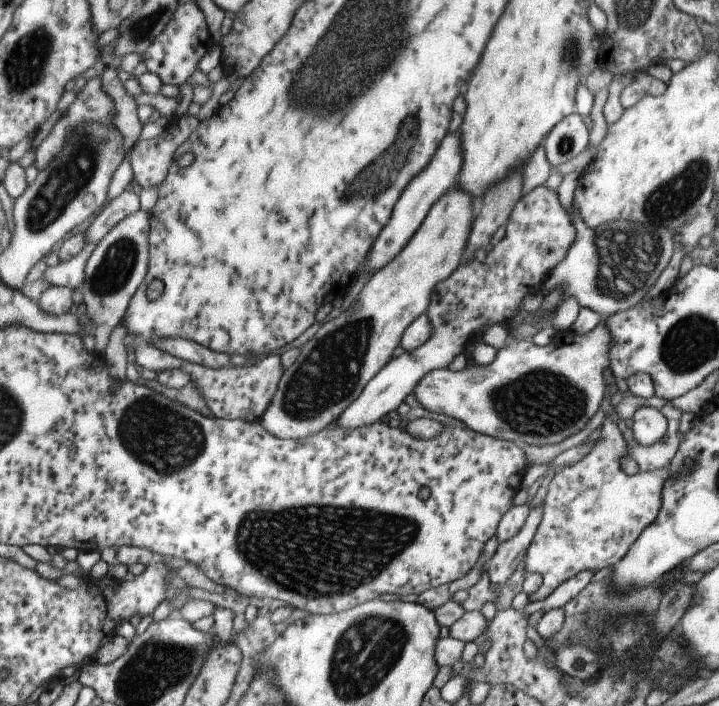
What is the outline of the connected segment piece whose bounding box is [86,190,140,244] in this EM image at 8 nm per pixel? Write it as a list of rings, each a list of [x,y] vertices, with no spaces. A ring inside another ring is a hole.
[[[125,190],[118,197],[108,200],[104,210],[87,228],[87,244],[98,244],[115,224],[118,224],[128,215],[134,214],[138,209],[140,209],[139,196],[134,191]]]

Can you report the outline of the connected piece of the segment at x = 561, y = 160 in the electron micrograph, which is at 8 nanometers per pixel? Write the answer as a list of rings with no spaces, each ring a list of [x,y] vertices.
[[[574,112],[555,124],[544,140],[546,158],[551,166],[560,166],[576,158],[588,146],[589,131],[582,117]]]

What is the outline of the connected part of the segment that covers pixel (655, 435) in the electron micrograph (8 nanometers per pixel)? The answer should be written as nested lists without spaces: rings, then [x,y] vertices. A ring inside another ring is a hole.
[[[644,405],[631,413],[632,430],[636,440],[644,446],[661,441],[666,434],[668,419],[662,412],[650,405]]]

